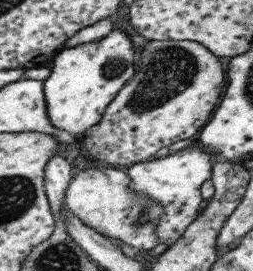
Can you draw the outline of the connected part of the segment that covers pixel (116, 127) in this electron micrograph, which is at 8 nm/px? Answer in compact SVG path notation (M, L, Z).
M149 40L141 51L139 71L119 90L106 107L101 121L84 131L80 139L80 156L103 161L107 165L130 166L153 159L161 147L195 136L211 117L225 89L225 71L216 55L198 41Z

